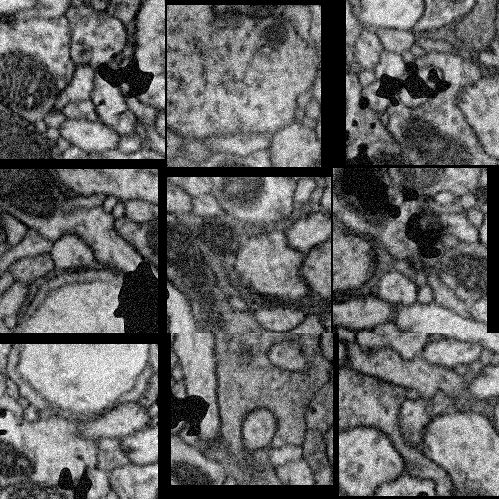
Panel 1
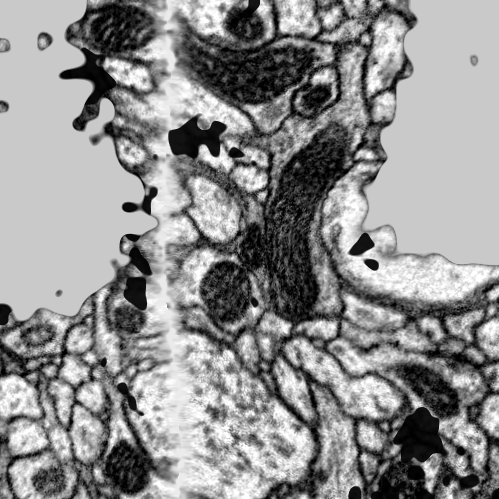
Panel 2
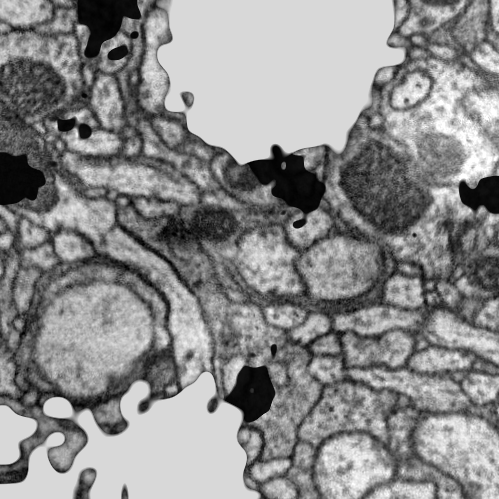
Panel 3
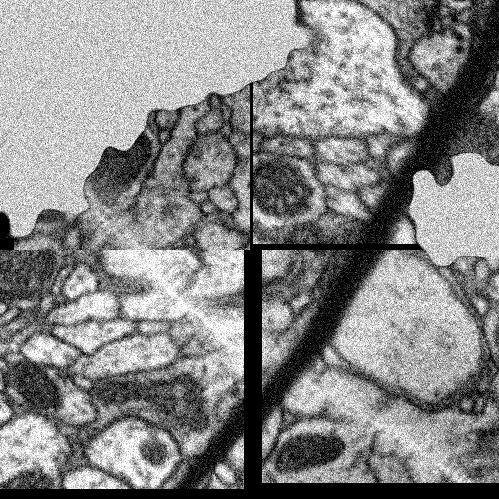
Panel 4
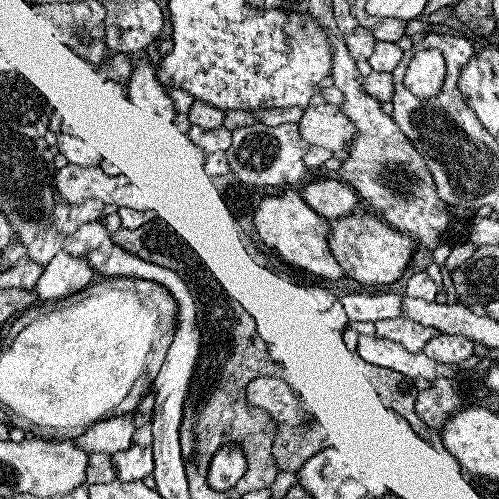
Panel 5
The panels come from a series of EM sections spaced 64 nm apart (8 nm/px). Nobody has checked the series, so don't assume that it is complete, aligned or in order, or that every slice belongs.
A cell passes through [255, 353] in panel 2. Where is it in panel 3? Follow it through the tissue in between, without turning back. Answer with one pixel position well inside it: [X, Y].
[173, 133]

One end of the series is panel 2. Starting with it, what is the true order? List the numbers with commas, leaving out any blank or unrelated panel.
2, 4, 5, 1, 3

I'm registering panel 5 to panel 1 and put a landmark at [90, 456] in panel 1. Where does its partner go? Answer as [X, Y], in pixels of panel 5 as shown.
[74, 470]

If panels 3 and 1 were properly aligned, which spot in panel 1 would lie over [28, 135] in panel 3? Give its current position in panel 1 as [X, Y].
[33, 132]

